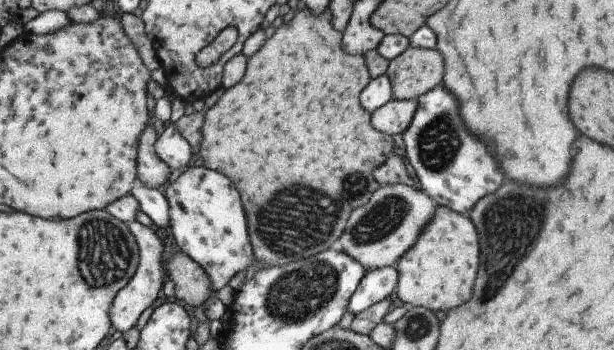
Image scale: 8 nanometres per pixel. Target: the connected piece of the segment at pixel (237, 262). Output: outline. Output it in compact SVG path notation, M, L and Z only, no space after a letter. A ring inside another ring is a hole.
M190 165L164 190L170 205L172 236L182 253L206 271L214 292L228 284L237 272L252 265L254 249L246 213L236 186L224 174L212 172L206 166Z

